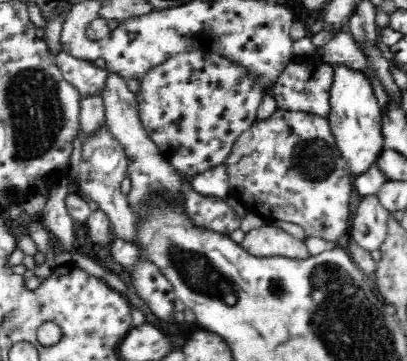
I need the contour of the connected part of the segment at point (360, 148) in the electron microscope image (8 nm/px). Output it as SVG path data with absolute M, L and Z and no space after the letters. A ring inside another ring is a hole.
M344 65L336 67L335 81L330 91L331 111L328 122L334 135L336 148L346 161L346 170L357 177L368 172L384 152L383 114L374 89L368 79Z

